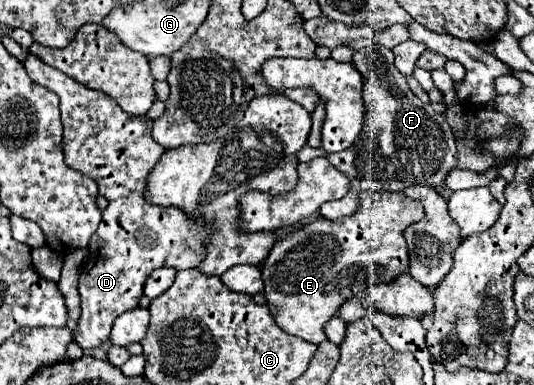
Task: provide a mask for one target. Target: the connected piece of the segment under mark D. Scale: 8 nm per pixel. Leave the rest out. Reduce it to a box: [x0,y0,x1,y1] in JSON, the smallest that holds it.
[22,53,208,349]

